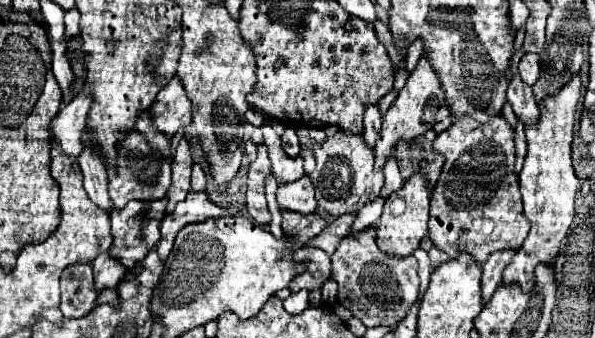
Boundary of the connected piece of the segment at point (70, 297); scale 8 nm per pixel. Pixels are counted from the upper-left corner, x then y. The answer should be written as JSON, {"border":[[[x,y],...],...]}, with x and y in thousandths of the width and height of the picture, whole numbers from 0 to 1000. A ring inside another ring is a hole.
{"border":[[[126,781],[103,817],[103,923],[109,941],[136,941],[160,911],[160,840],[153,781]]]}

